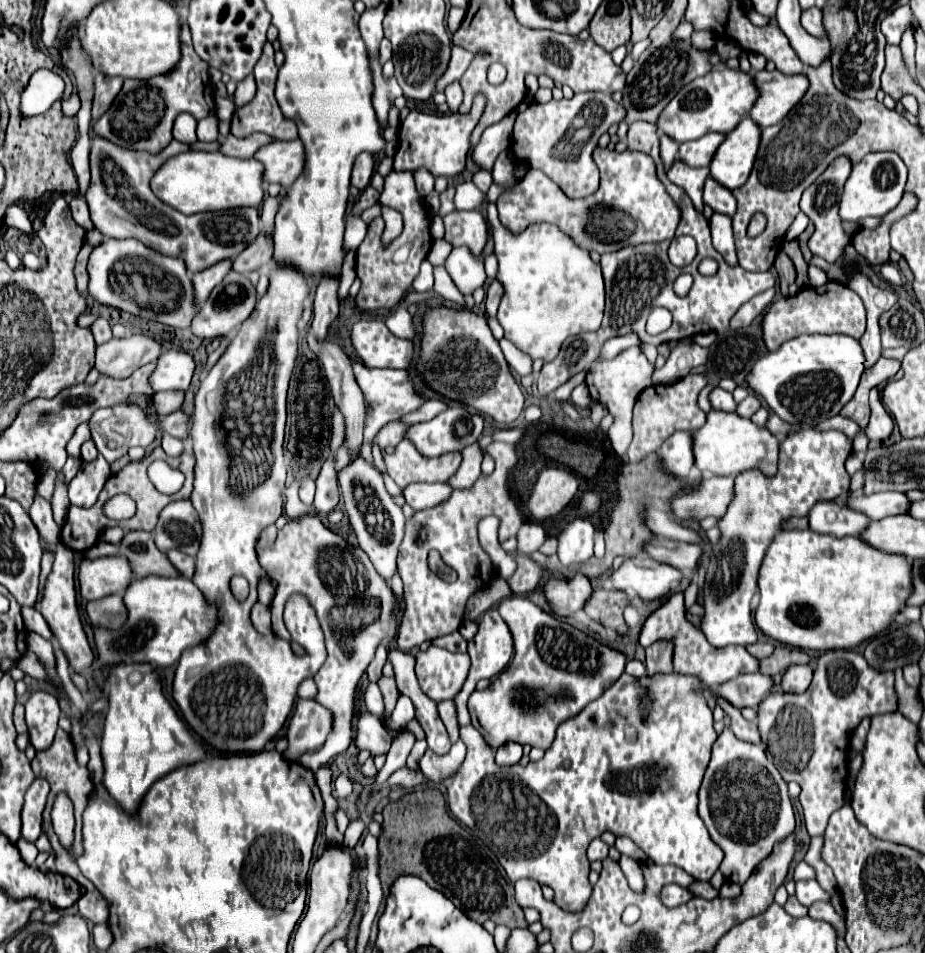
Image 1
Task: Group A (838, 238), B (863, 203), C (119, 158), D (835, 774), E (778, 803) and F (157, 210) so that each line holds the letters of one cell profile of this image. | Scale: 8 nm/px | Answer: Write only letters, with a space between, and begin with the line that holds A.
A
B
C F
D
E

